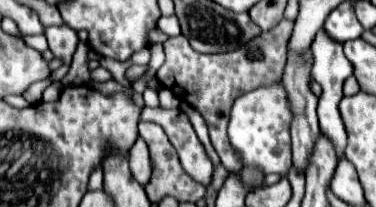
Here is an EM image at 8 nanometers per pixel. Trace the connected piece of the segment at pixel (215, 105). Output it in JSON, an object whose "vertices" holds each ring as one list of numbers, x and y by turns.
{"vertices":[[282,19,274,29,252,39,248,45,220,55,196,53,184,35,172,37,164,43,166,61,158,69,156,77,180,101,186,101,188,105,200,111,200,115,208,125,212,147,216,149,222,165,228,171,236,173,240,169,240,159,236,159,236,151,232,151,232,145,228,143,228,133,226,133,228,111,240,95,256,87,266,87,268,83,276,83,276,79,282,79,284,63,286,63,286,45,292,35,292,25,294,25,292,21]]}

